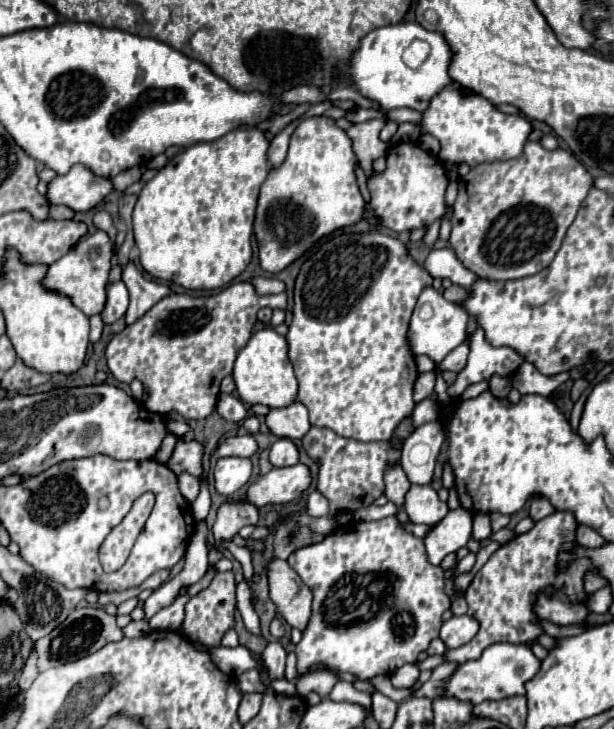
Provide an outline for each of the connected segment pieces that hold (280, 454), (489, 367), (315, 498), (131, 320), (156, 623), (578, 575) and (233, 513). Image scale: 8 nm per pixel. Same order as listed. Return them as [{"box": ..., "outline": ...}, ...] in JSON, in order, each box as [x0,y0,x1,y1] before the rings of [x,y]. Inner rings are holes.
[{"box":[269,438,299,468],"outline":[[[279,438],[273,446],[271,446],[271,454],[269,454],[269,460],[273,466],[281,468],[281,466],[293,466],[299,462],[299,452],[297,452],[297,446],[287,440],[287,438]]]},{"box":[449,328,525,398],"outline":[[[477,328],[471,344],[469,344],[469,360],[467,366],[459,372],[455,384],[449,386],[449,396],[459,398],[463,390],[481,380],[489,380],[493,374],[497,376],[513,376],[515,370],[525,362],[525,358],[513,348],[495,348],[485,340],[483,328]]]},{"box":[307,490,327,516],"outline":[[[317,490],[307,496],[307,512],[311,516],[323,516],[323,514],[327,514],[327,500]]]},{"box":[123,262,171,324],"outline":[[[129,262],[127,268],[123,270],[123,282],[127,284],[129,294],[131,294],[131,304],[129,304],[129,310],[125,314],[125,322],[127,324],[135,324],[165,294],[171,294],[169,286],[145,280],[143,274],[135,268],[133,262]]]},{"box":[149,594,191,632],"outline":[[[191,594],[181,596],[181,598],[177,598],[171,606],[159,610],[159,612],[149,620],[149,628],[151,628],[151,630],[157,630],[157,632],[165,632],[165,630],[175,632],[175,630],[179,630],[181,624],[183,624],[183,616],[185,616],[183,606],[185,606],[185,602],[187,602],[189,596],[191,596]]]},{"box":[447,512,593,662],"outline":[[[555,512],[535,524],[533,530],[515,536],[507,544],[503,544],[497,552],[491,554],[491,558],[485,562],[485,566],[475,574],[471,586],[465,592],[465,598],[469,602],[469,616],[477,618],[481,628],[479,634],[465,646],[459,646],[455,650],[447,650],[449,662],[467,662],[481,656],[481,652],[495,644],[495,642],[511,642],[511,644],[523,644],[523,642],[535,642],[541,634],[541,626],[535,624],[537,616],[533,614],[533,600],[535,594],[545,590],[547,586],[555,586],[563,590],[571,602],[583,602],[583,574],[587,568],[593,568],[587,558],[575,560],[569,564],[567,570],[557,572],[557,554],[563,546],[575,544],[575,528],[577,522],[571,512]]]},{"box":[209,502,259,562],"outline":[[[227,502],[219,508],[217,512],[217,520],[213,526],[213,536],[215,536],[215,546],[211,550],[209,562],[217,562],[221,560],[221,542],[231,542],[233,536],[237,536],[237,532],[243,526],[249,524],[257,524],[259,522],[259,512],[255,506],[251,504],[243,504],[243,502]]]}]

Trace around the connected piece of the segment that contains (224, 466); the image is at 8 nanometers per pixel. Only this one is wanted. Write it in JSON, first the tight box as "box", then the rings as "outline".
{"box":[215,458,253,496],"outline":[[[219,458],[215,466],[215,488],[219,494],[231,496],[251,478],[253,464],[249,458]]]}

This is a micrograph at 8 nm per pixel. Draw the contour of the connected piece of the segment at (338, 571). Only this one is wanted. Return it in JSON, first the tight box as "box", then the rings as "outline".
{"box":[287,516,451,680],"outline":[[[395,516],[377,522],[347,524],[321,542],[297,548],[287,562],[313,592],[313,616],[295,650],[299,674],[305,674],[311,664],[323,662],[335,670],[351,672],[361,680],[375,674],[391,676],[403,664],[417,662],[419,652],[427,650],[429,642],[439,636],[443,612],[451,606],[445,594],[443,570],[427,562],[423,540],[405,532]]]}

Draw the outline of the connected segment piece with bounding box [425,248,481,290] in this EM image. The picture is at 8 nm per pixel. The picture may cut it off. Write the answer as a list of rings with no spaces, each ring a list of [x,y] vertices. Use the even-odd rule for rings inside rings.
[[[437,248],[425,260],[425,270],[433,278],[449,278],[453,284],[471,290],[477,280],[481,280],[473,270],[469,270],[451,248]]]

